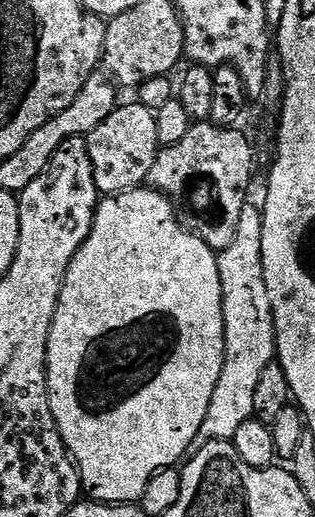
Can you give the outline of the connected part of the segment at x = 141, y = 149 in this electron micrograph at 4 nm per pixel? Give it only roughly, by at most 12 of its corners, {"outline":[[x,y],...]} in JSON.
{"outline":[[116,105],[86,135],[103,196],[140,189],[161,149],[155,110]]}

